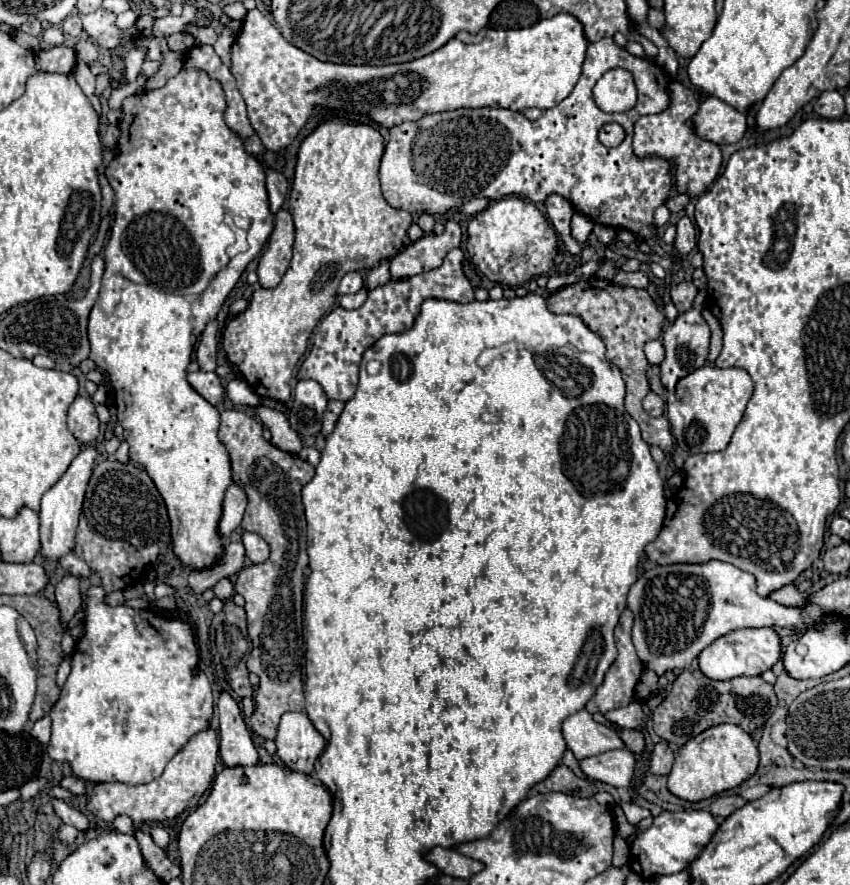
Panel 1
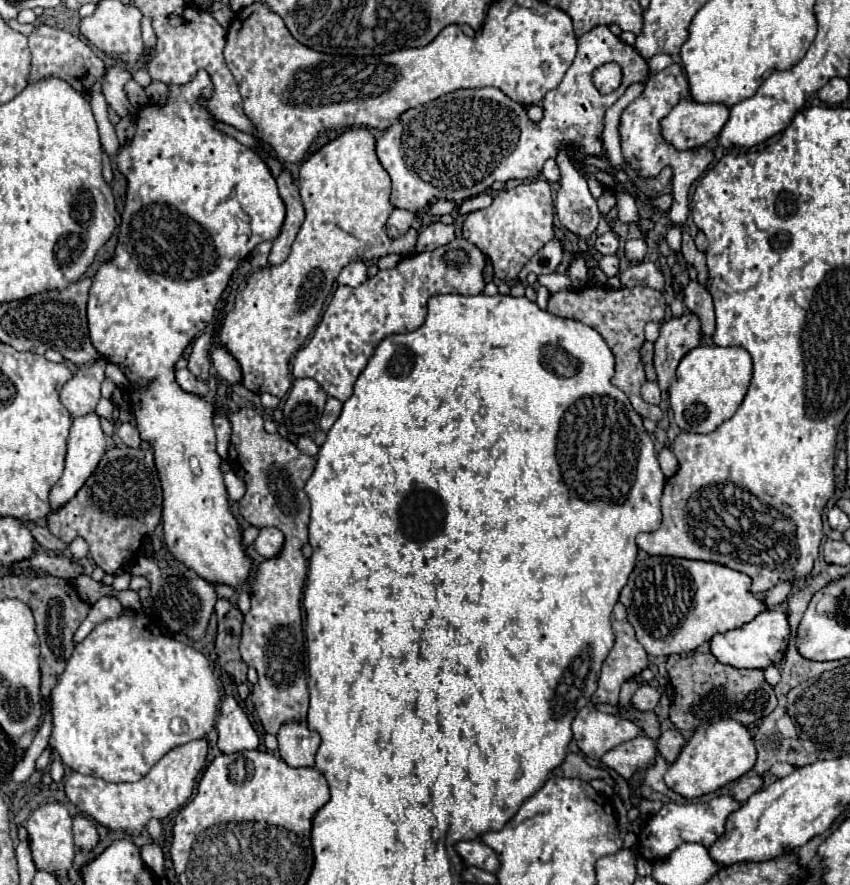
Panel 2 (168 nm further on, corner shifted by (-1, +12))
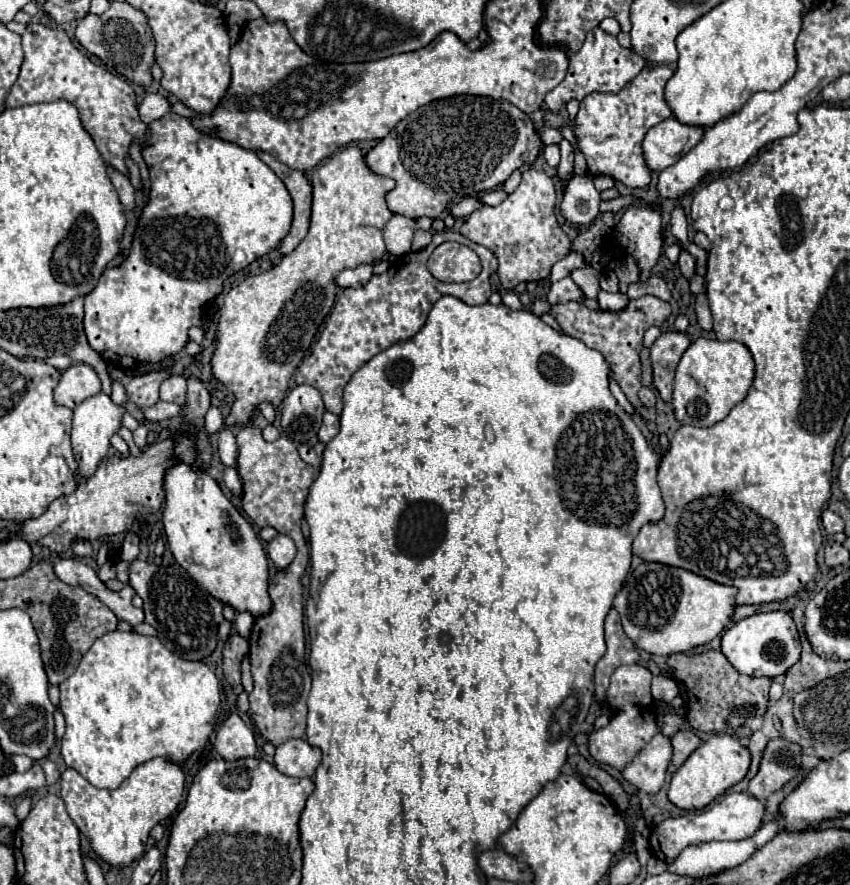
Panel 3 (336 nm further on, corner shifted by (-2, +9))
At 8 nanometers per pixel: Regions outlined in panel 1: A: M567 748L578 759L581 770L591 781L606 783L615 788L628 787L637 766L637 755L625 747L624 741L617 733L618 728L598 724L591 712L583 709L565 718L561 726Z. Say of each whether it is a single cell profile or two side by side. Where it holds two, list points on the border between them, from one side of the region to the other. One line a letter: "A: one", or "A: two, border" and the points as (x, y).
A: two, border (624, 747), (610, 749), (598, 755), (578, 760)

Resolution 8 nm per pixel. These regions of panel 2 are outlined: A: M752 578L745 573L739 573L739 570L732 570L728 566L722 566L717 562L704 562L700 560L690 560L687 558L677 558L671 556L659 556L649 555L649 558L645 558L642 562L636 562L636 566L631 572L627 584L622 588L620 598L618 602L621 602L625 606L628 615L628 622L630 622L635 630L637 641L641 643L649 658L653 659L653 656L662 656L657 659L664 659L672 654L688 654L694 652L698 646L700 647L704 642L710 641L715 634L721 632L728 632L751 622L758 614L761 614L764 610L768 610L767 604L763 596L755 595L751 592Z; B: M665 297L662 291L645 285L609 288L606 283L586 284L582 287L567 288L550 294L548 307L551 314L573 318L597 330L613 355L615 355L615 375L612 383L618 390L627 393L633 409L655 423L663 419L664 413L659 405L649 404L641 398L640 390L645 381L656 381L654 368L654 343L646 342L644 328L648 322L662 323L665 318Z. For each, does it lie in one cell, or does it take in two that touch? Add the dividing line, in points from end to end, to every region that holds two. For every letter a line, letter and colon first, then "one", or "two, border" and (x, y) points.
A: one
B: two, border (645, 341), (639, 349), (639, 357), (643, 364), (646, 380)

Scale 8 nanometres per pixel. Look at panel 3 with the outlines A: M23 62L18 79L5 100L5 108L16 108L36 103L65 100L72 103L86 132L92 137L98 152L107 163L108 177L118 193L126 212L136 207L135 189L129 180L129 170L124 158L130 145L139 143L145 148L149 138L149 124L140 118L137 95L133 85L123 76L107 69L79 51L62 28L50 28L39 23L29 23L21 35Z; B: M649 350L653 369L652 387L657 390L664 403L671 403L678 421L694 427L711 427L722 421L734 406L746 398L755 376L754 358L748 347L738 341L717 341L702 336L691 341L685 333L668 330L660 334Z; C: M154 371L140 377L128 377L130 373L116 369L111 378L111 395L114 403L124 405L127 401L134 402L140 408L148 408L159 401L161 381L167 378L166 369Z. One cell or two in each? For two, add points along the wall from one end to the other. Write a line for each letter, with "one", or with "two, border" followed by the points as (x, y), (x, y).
A: two, border (107, 165), (109, 164), (128, 177)
B: two, border (691, 341), (676, 365), (671, 402)
C: two, border (112, 378), (125, 389), (125, 395), (128, 400)

